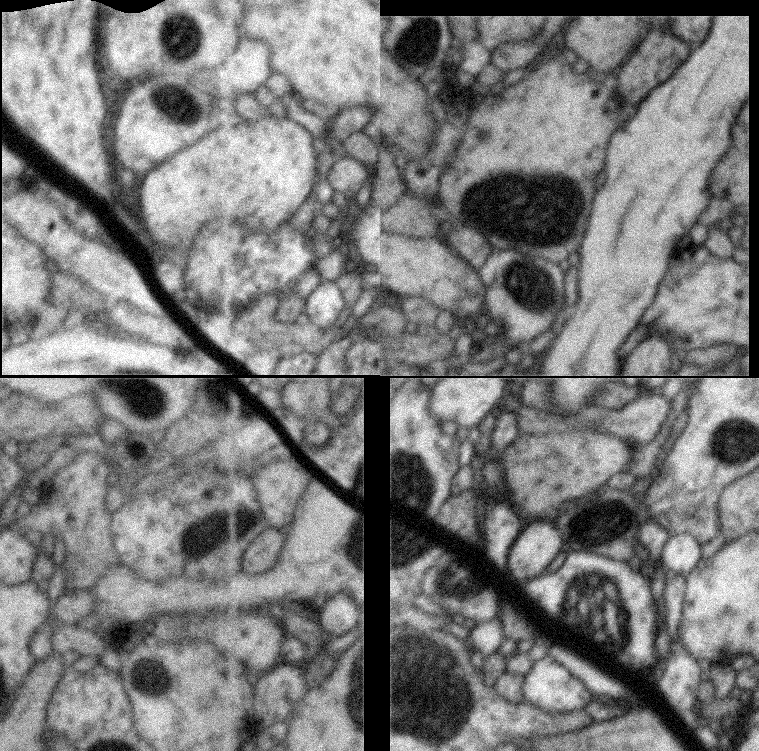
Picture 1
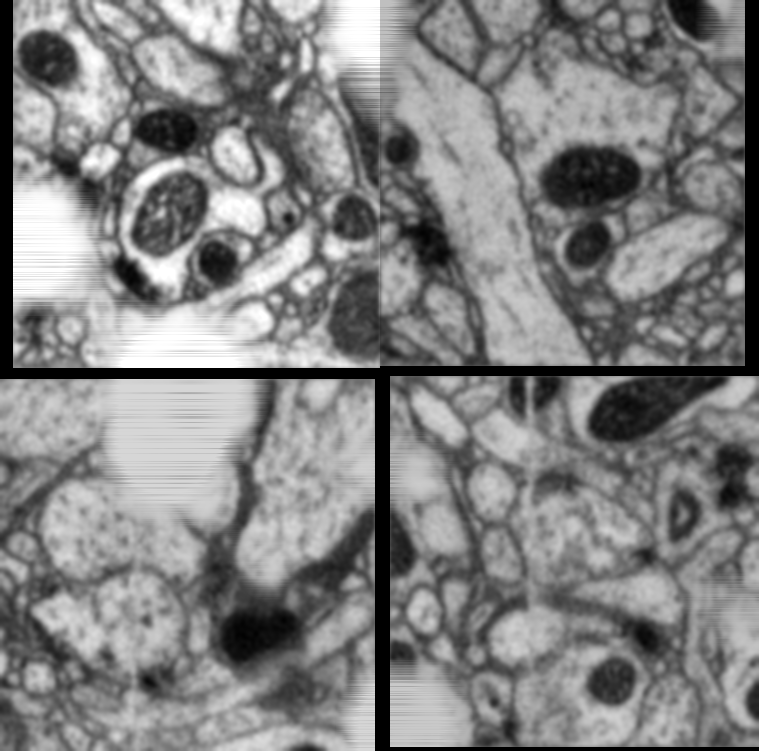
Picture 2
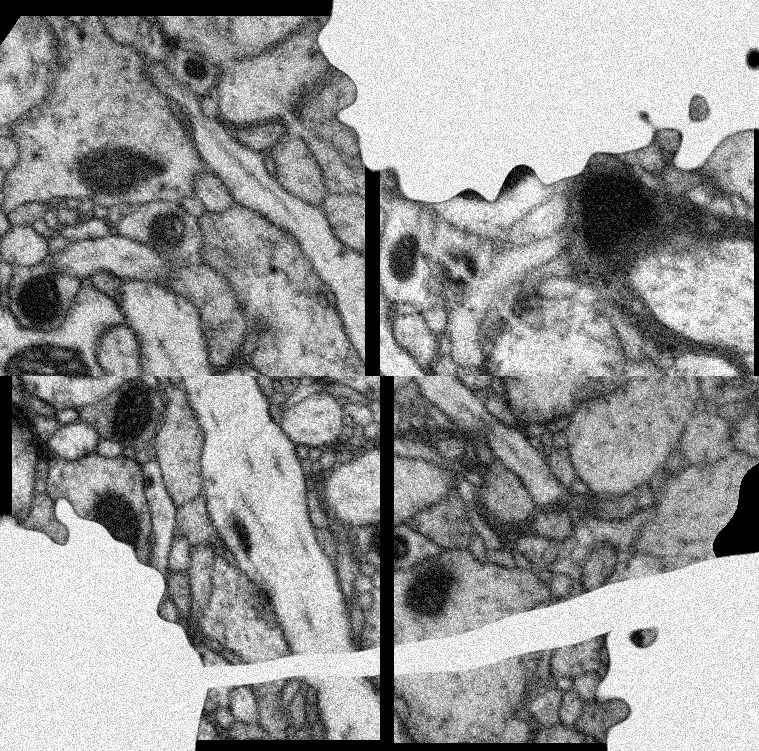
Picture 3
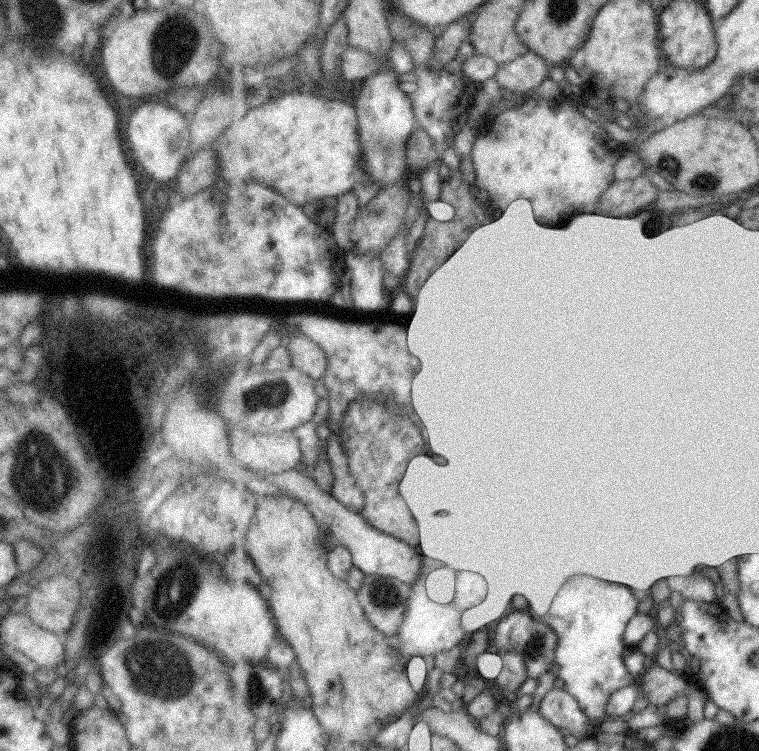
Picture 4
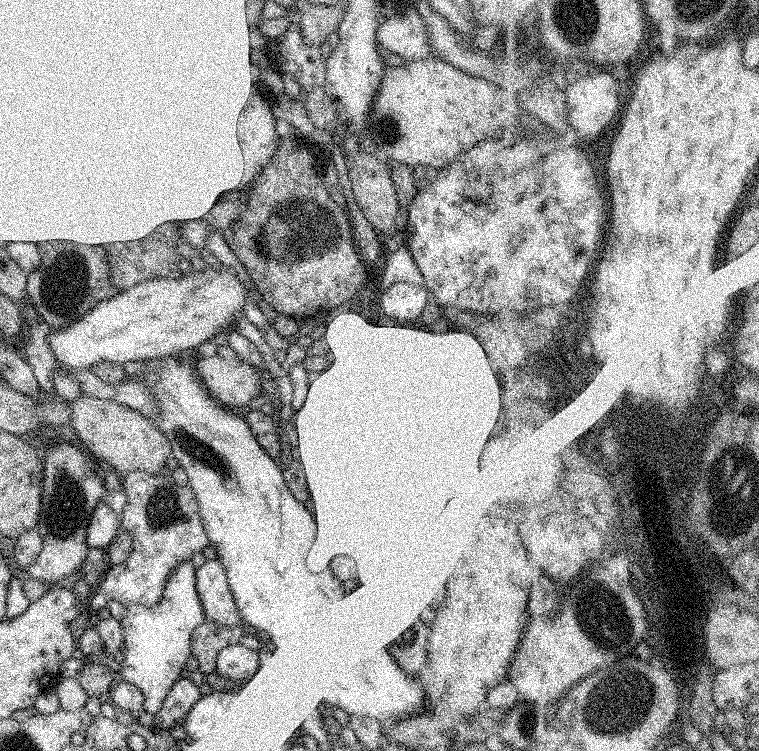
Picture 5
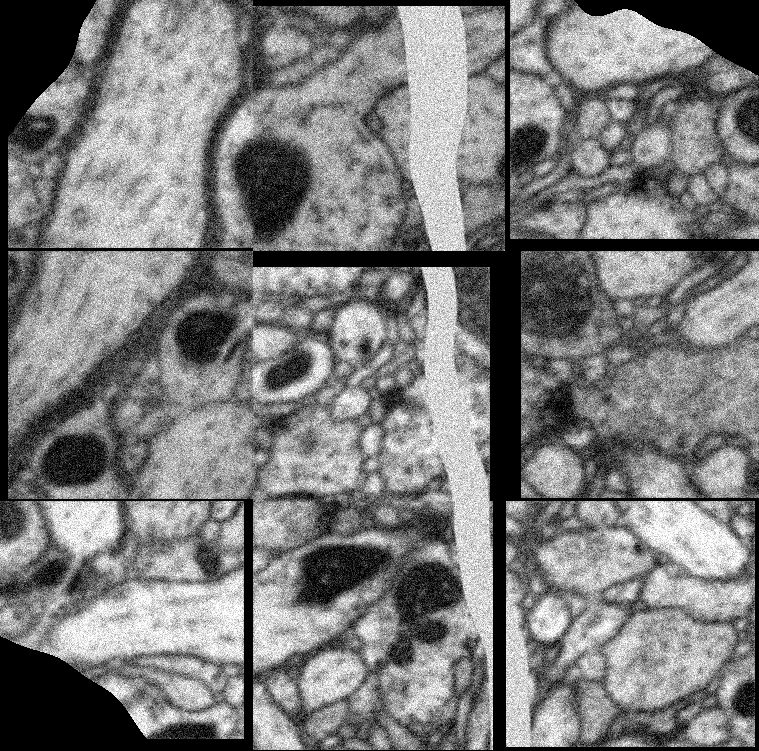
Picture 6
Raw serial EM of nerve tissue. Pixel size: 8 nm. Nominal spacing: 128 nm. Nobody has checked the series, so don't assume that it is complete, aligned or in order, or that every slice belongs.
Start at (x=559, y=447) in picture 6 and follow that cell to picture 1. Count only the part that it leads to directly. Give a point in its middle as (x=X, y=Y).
(x=468, y=394)

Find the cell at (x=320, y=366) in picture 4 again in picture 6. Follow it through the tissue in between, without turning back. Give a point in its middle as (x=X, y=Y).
(x=269, y=342)

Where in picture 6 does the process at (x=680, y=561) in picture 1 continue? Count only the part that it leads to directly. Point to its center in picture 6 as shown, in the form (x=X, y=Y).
(x=549, y=619)

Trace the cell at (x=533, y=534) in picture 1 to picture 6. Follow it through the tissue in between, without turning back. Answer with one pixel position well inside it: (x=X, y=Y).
(x=333, y=675)

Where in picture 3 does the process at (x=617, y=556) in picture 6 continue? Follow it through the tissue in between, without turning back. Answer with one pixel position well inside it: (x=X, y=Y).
(x=178, y=442)

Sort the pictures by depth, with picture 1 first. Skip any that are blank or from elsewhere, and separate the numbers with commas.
1, 2, 3, 4, 5, 6

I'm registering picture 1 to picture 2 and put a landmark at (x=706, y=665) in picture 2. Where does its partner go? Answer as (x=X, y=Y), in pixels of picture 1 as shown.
(x=54, y=662)

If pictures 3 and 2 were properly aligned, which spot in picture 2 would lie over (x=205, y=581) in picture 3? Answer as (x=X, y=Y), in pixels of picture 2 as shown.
(x=447, y=346)

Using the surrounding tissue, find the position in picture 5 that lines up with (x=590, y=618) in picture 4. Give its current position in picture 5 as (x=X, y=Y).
(x=153, y=616)

